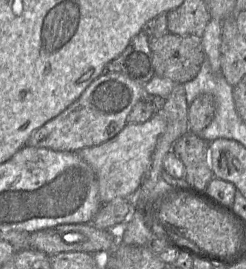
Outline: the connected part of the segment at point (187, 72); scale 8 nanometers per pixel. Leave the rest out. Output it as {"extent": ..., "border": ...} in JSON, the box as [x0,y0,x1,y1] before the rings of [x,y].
{"extent":[149,33,205,84],"border":[[[167,33],[149,37],[155,75],[176,84],[195,78],[205,60],[201,38]]]}

